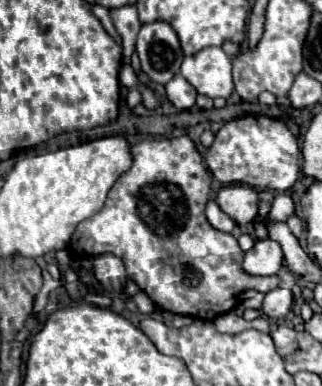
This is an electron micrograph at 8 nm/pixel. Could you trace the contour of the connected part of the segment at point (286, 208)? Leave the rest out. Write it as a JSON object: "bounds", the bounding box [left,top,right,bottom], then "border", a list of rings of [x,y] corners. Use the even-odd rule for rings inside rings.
{"bounds":[270,194,294,222],"border":[[[278,194],[272,202],[272,210],[270,210],[270,220],[276,222],[284,222],[294,214],[294,200],[288,194]]]}

